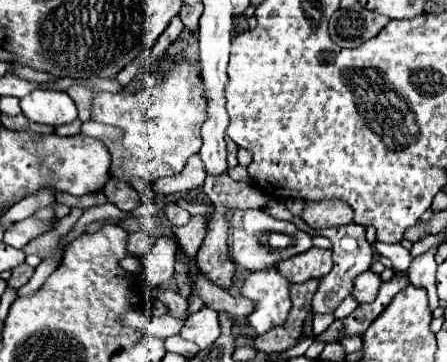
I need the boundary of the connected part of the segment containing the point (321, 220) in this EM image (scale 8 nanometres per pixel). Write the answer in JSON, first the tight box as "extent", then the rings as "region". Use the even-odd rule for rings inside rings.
{"extent":[301,200,353,230],"region":[[[321,200],[321,202],[305,202],[305,210],[301,218],[313,228],[323,230],[331,226],[341,226],[353,222],[353,208],[341,200]]]}

